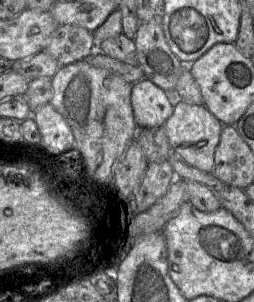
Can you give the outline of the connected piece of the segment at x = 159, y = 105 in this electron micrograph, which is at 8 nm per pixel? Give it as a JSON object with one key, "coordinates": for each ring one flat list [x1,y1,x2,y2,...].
{"coordinates":[[146,78,132,84,131,104,137,128,163,126,173,113,176,98]]}

